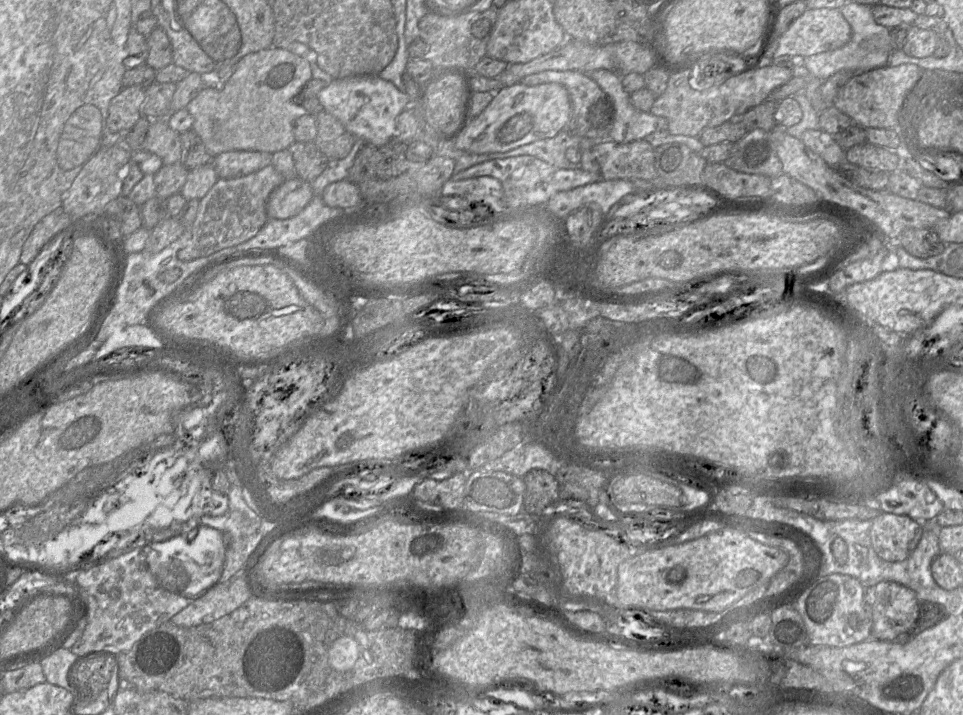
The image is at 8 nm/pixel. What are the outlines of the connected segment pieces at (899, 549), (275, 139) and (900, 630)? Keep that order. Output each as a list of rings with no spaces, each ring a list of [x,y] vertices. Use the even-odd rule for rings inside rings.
[[[881,513],[871,522],[872,548],[878,557],[888,562],[905,560],[923,534],[922,524],[906,515]]]
[[[271,46],[242,57],[235,71],[222,88],[204,87],[186,106],[193,117],[193,130],[202,140],[206,150],[213,156],[228,151],[261,151],[275,153],[288,149],[294,142],[293,122],[307,113],[296,98],[303,86],[312,78],[310,63],[293,52]]]
[[[882,581],[866,588],[866,603],[872,615],[870,639],[894,641],[916,628],[921,602],[913,590]]]

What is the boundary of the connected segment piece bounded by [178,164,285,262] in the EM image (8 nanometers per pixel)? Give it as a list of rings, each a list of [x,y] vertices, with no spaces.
[[[272,164],[235,179],[219,178],[199,201],[196,218],[191,226],[189,244],[178,252],[181,261],[192,261],[209,256],[221,249],[232,247],[253,238],[267,222],[267,200],[285,178]]]

